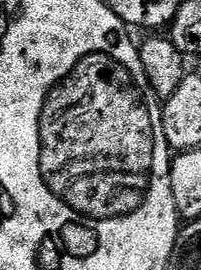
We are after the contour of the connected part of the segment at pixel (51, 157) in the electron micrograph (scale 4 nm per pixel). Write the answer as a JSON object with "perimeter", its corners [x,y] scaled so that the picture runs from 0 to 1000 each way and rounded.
{"perimeter":[[[448,181],[448,196],[408,196],[328,270],[299,270],[274,300],[229,315],[229,344],[209,344],[209,389],[189,389],[189,448],[169,448],[169,478],[189,478],[189,670],[209,685],[766,685],[766,419],[746,419],[746,370],[771,344],[746,315],[687,315],[667,300],[667,270],[547,196],[547,181]]]}

